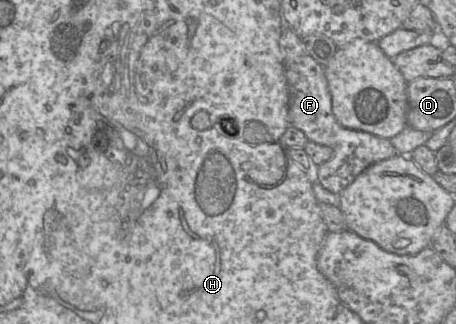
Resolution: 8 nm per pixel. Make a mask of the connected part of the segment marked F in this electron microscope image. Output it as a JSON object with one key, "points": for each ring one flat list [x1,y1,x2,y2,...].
{"points":[[284,26,279,44,288,87,288,124,301,130,309,141,333,150,333,156,315,169,315,181,328,191,340,194,369,166,398,154,388,138,345,128,338,123,332,112,331,94,324,68,309,55,302,38,288,26]]}

